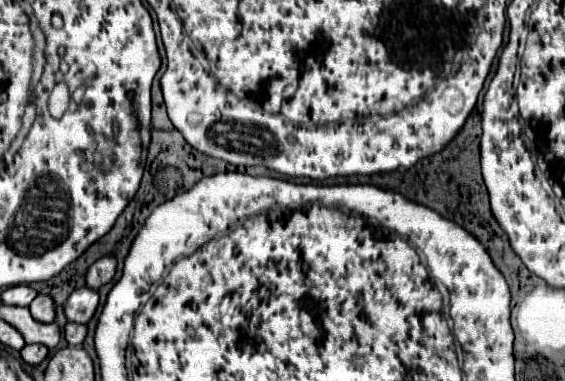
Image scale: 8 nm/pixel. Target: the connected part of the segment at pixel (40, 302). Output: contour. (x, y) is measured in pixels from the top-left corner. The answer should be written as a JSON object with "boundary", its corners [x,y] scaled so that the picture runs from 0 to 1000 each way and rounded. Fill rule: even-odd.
{"boundary":[[[67,774],[53,795],[53,822],[71,848],[92,848],[96,843],[96,795],[92,795],[92,785],[81,780],[81,774]]]}

